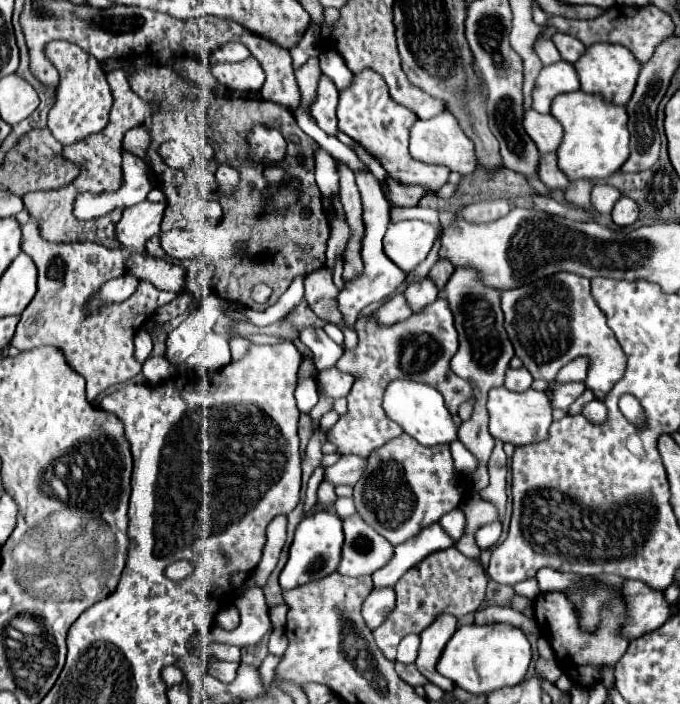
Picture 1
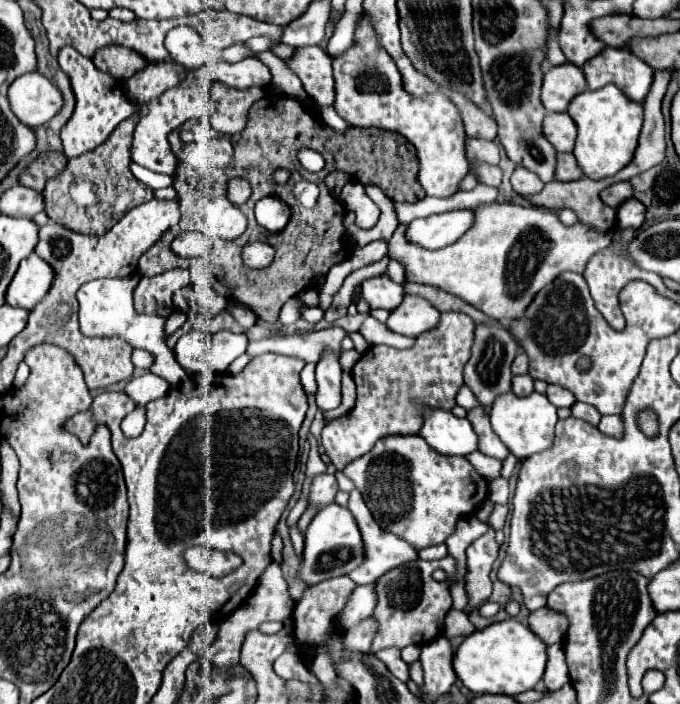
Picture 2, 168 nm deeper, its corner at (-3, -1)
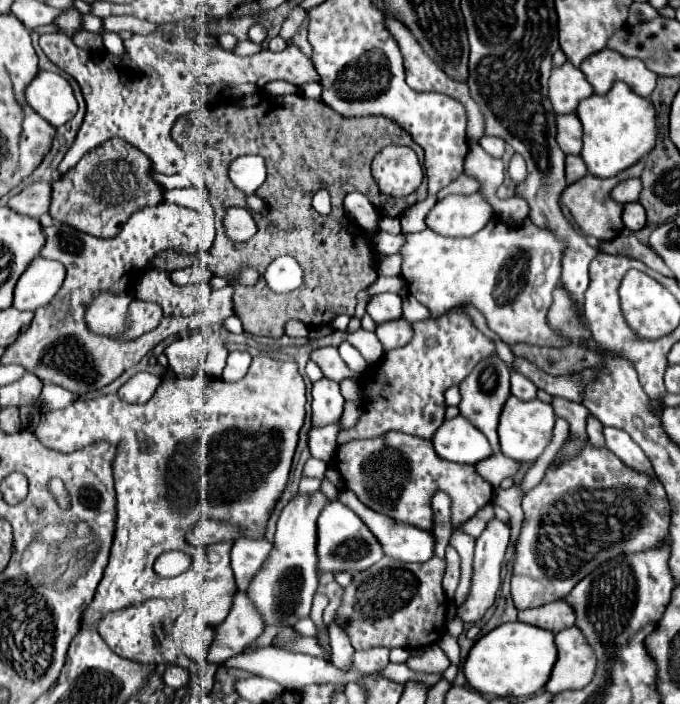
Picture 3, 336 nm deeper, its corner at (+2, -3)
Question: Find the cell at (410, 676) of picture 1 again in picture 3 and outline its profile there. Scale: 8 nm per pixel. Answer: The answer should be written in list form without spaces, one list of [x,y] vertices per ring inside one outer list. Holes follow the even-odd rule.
[[[385,647],[365,649],[365,651],[357,651],[353,655],[353,667],[357,667],[357,671],[363,675],[379,673],[387,665],[389,665],[389,649],[385,649]]]

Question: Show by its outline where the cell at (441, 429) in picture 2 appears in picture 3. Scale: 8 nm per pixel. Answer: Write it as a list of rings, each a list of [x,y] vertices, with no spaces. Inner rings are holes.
[[[463,415],[445,419],[443,425],[433,433],[431,443],[441,459],[455,463],[475,465],[477,461],[487,459],[491,455],[487,437],[477,431],[473,423]]]

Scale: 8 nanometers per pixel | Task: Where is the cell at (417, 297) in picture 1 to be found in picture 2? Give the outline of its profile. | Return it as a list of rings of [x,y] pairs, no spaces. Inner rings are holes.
[[[406,295],[402,305],[390,313],[386,327],[400,335],[416,337],[422,335],[422,331],[432,329],[438,323],[438,319],[440,313],[426,299],[416,295]]]

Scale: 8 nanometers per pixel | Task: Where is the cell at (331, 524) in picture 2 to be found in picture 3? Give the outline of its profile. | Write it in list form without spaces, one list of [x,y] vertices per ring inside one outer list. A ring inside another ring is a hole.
[[[329,501],[317,521],[317,569],[321,573],[365,571],[383,559],[381,545],[369,533],[365,523],[341,501]]]

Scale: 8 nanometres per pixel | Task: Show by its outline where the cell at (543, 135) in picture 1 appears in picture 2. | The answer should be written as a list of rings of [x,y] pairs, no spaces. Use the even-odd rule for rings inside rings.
[[[548,113],[544,117],[544,135],[556,151],[572,151],[576,141],[576,123],[568,113]]]

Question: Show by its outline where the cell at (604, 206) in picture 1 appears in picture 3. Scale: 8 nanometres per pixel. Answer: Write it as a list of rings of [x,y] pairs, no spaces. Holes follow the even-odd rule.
[[[627,179],[627,181],[621,181],[611,191],[611,199],[617,203],[631,203],[631,201],[637,201],[639,193],[641,193],[641,181],[639,179]]]

